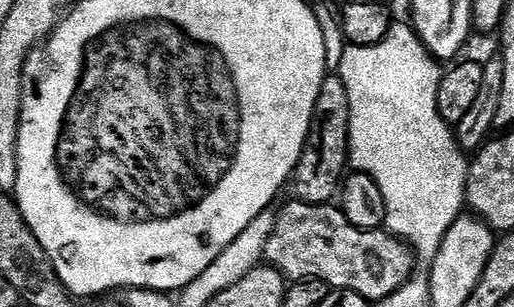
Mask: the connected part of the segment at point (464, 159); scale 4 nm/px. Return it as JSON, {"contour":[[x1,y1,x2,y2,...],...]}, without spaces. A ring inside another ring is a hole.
{"contour":[[399,21,392,22,389,33,385,33,383,40,377,45,368,47,344,46,343,56,339,59,337,74,339,80,345,85,345,93,349,93,349,137,347,138,347,158,352,172,368,175,377,181,377,189,381,189,381,197,385,197,385,209,387,217,385,220,386,230,392,235,403,240,412,251,415,252,418,262,423,265,430,265,437,257,437,249,441,249,441,241,445,233,453,225,453,221,464,214,467,201,467,168,469,166,468,156,464,153,459,143,455,140,455,133,452,124,447,123,441,117,437,109,437,89,443,76,440,60,434,58,427,52,427,47,419,40,419,35,414,26,407,27]]}

